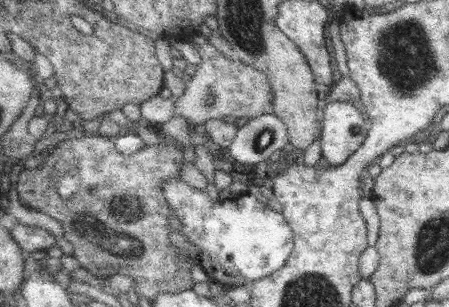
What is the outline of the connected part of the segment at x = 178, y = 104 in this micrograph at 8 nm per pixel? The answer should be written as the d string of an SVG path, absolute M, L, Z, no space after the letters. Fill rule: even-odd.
M202 33L197 34L192 41L201 46L204 62L197 65L197 72L189 82L187 91L175 94L169 100L157 95L152 97L141 105L143 120L160 129L179 114L187 117L193 125L200 126L207 124L209 120L224 120L231 116L238 120L265 115L265 107L275 99L265 72L241 59L227 56Z

